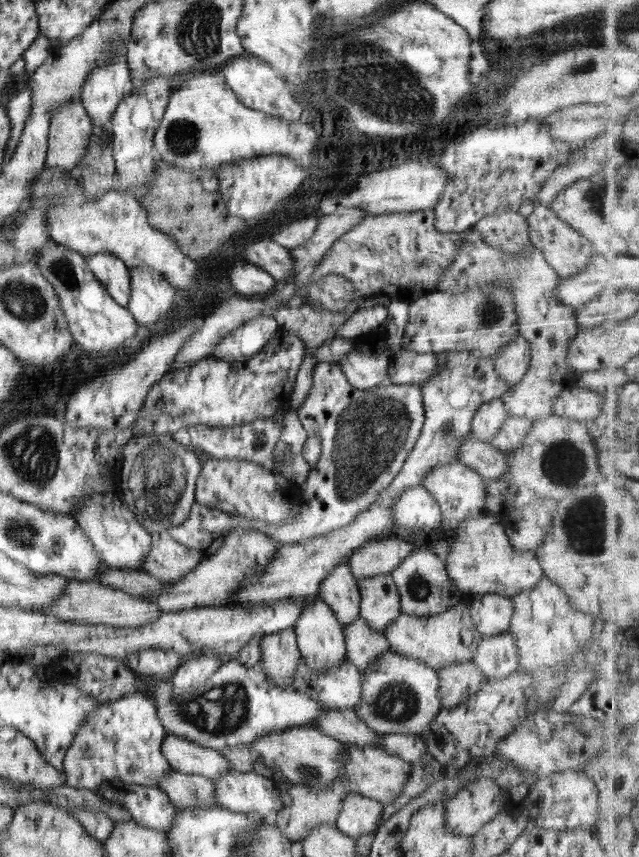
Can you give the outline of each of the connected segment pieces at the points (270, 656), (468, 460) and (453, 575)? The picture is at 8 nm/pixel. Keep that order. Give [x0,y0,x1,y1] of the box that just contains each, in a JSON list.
[[261,628,301,690],[458,432,509,480],[446,514,544,598]]

